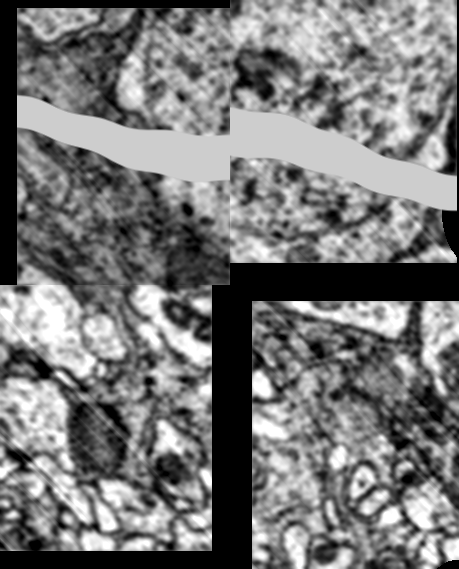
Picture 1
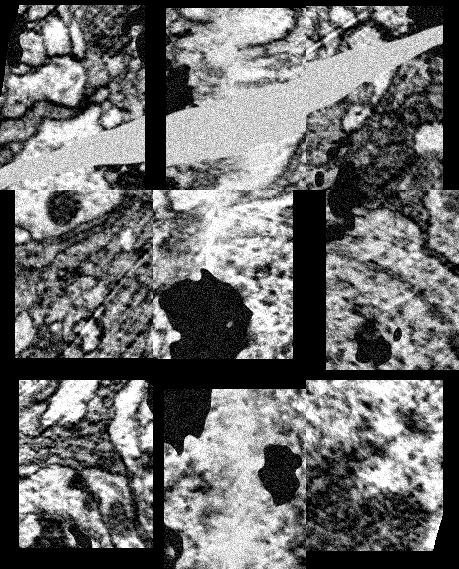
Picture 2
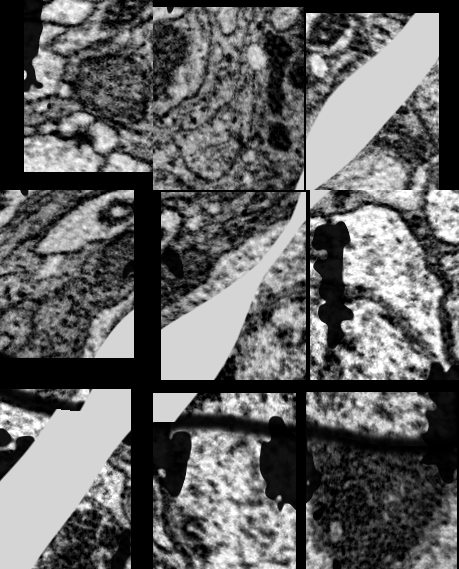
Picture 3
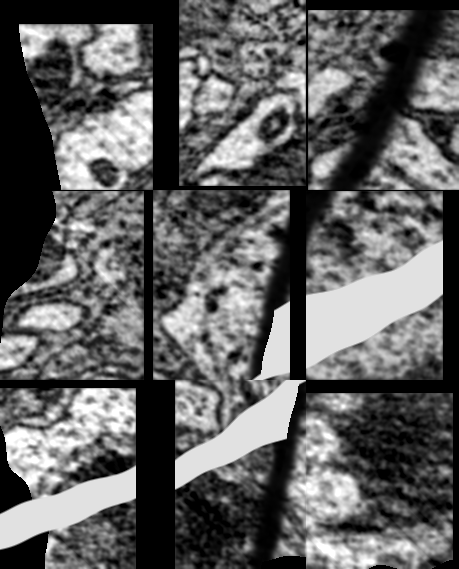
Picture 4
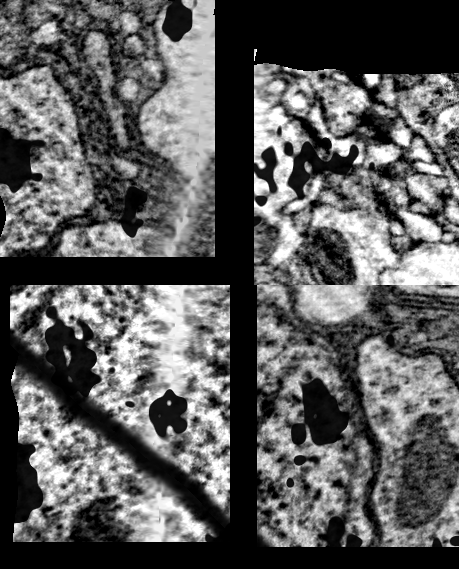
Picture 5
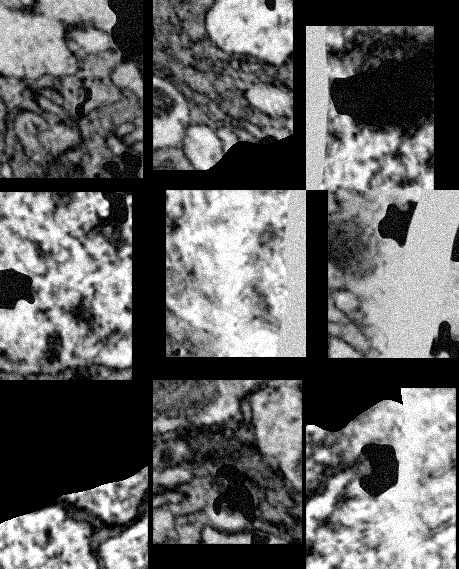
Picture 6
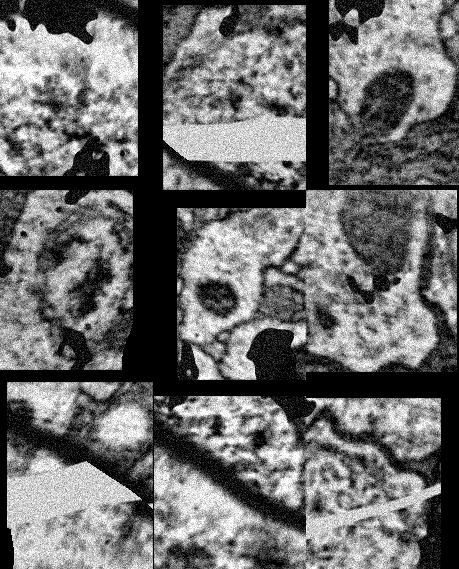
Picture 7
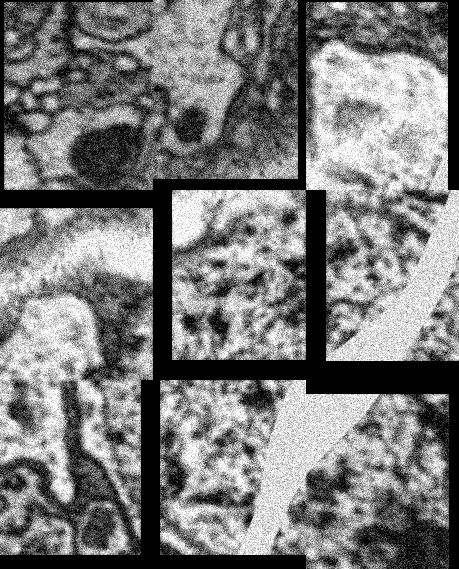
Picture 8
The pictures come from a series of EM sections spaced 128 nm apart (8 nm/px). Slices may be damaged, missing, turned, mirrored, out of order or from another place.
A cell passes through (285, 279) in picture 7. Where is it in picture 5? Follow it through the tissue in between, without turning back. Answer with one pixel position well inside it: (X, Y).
(380, 153)

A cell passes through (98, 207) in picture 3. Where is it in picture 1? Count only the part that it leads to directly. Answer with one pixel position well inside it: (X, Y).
(165, 307)

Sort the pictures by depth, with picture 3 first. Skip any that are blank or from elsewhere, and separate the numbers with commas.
3, 4, 1, 2, 6, 8, 5, 7

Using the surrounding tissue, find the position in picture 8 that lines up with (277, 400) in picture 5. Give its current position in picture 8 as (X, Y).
(211, 313)

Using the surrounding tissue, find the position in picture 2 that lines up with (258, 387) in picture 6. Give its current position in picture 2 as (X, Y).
(425, 243)

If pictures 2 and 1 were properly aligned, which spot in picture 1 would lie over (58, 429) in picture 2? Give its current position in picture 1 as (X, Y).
(57, 69)

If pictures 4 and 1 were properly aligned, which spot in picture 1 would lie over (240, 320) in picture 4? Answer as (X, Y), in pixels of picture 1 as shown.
(188, 78)

